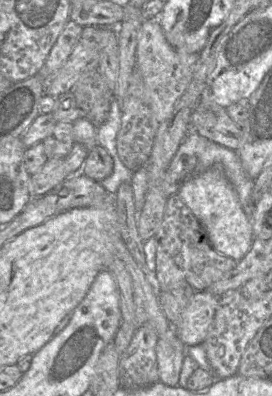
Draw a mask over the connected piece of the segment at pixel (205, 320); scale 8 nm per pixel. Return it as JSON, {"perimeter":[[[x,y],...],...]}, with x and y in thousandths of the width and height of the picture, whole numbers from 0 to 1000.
{"perimeter":[[[765,735],[717,737],[643,838],[680,874],[746,869],[798,783],[805,750]]]}

